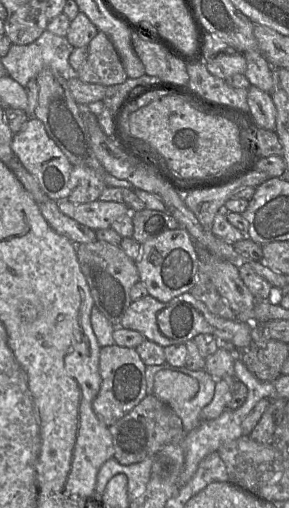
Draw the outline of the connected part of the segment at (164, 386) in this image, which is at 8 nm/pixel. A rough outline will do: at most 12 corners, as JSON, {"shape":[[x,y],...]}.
{"shape":[[166,368],[155,374],[154,395],[183,404],[199,384],[185,373]]}

